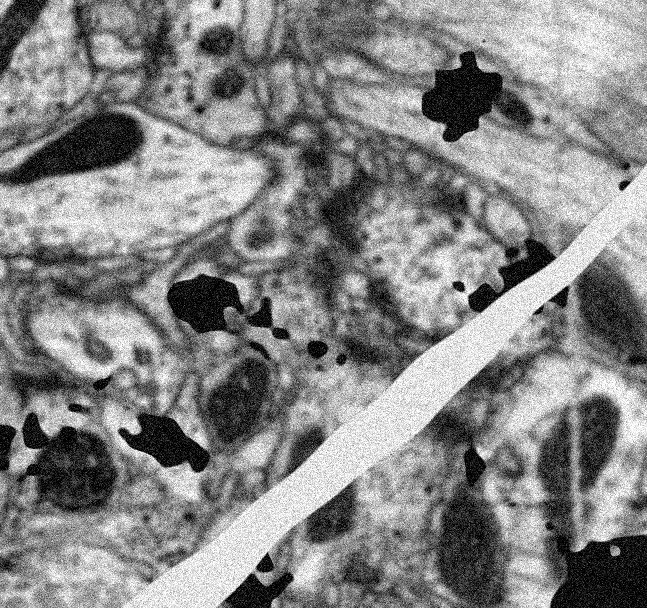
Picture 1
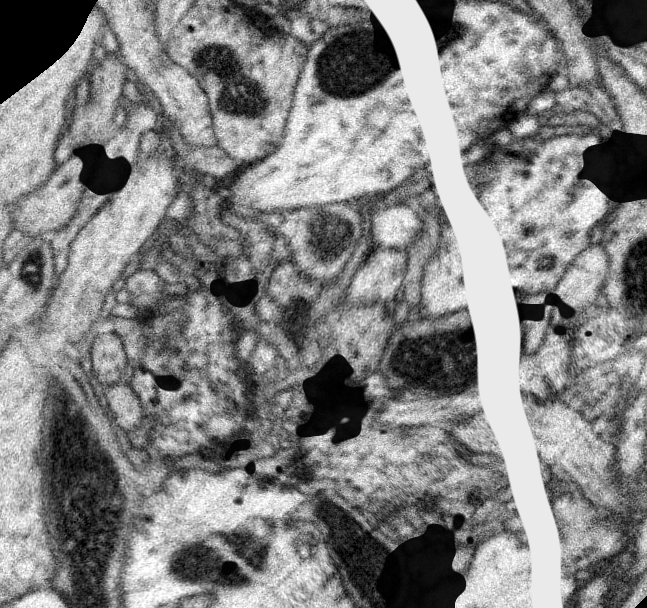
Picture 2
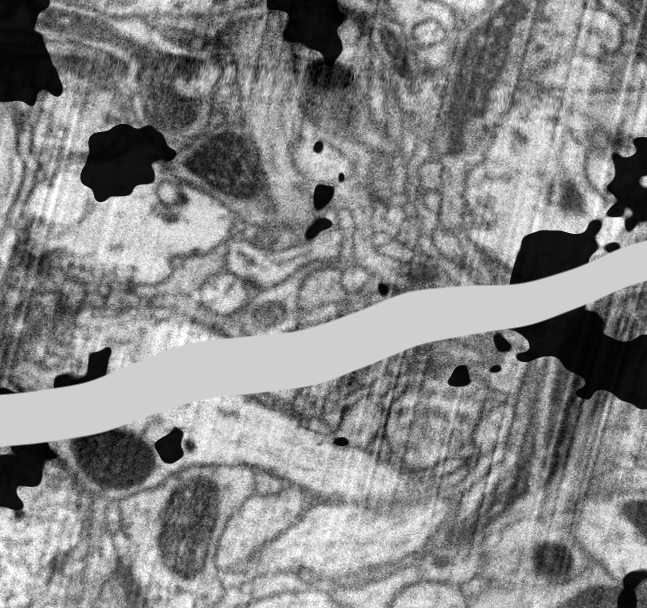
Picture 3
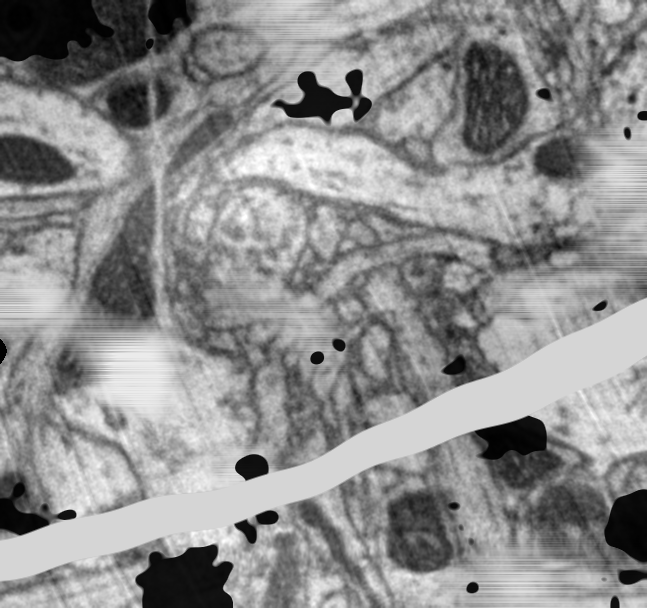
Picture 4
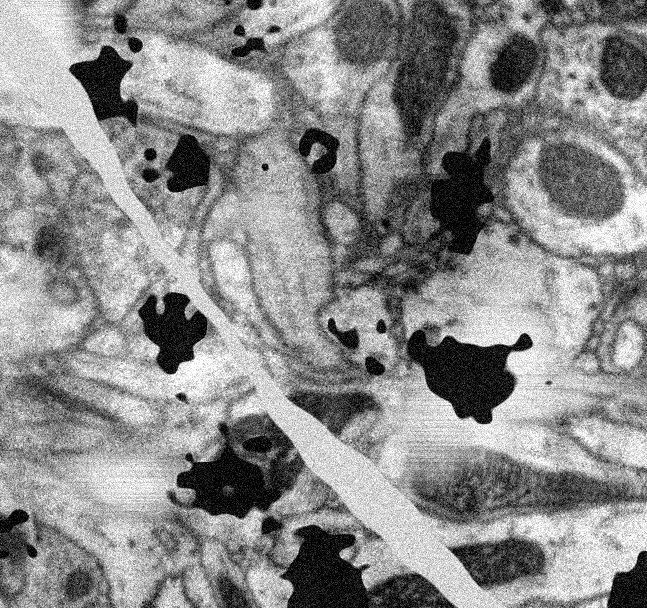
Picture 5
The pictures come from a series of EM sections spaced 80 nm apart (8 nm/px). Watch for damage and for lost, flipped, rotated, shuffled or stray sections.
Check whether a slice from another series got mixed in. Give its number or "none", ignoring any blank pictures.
none

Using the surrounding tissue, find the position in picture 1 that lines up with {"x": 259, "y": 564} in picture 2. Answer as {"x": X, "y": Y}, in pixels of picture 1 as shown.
{"x": 563, "y": 471}

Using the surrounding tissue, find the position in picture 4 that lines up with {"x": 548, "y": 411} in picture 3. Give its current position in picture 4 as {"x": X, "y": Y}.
{"x": 155, "y": 250}

